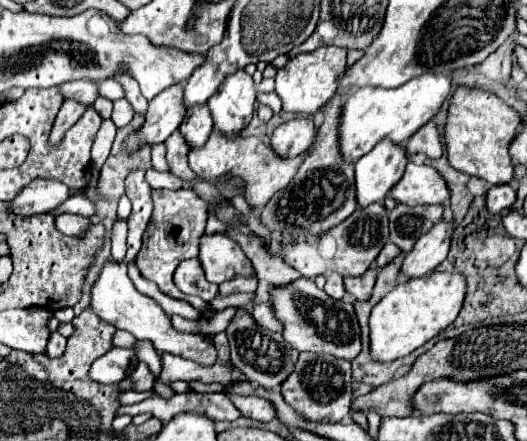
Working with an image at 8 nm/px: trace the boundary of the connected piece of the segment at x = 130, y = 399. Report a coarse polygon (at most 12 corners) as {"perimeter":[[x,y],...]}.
{"perimeter":[[123,392],[121,404],[135,404],[149,396],[149,392]]}

